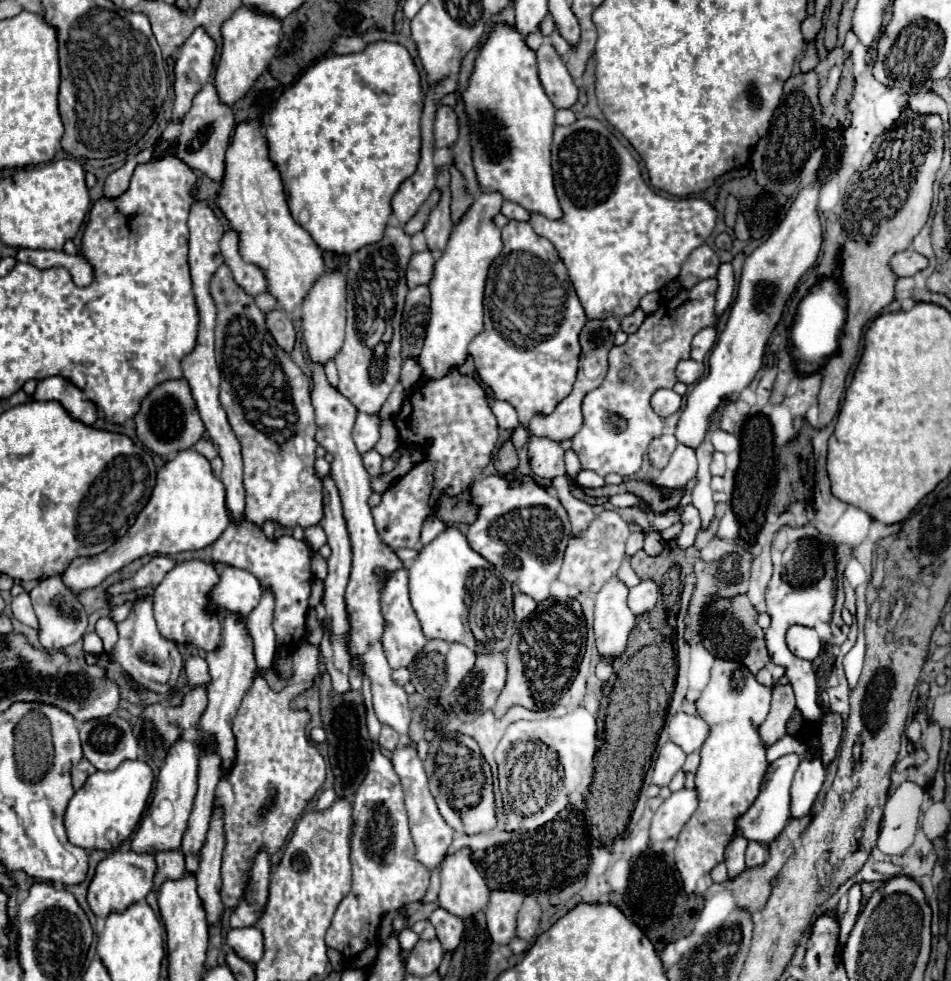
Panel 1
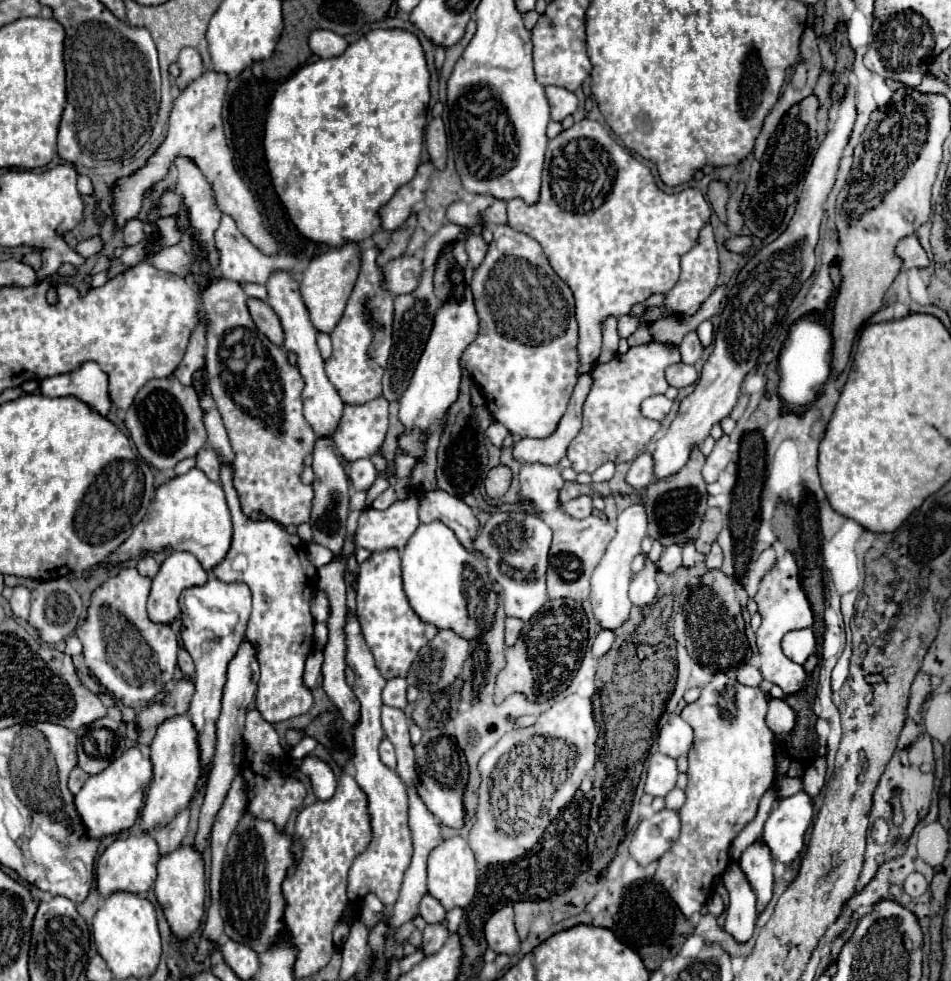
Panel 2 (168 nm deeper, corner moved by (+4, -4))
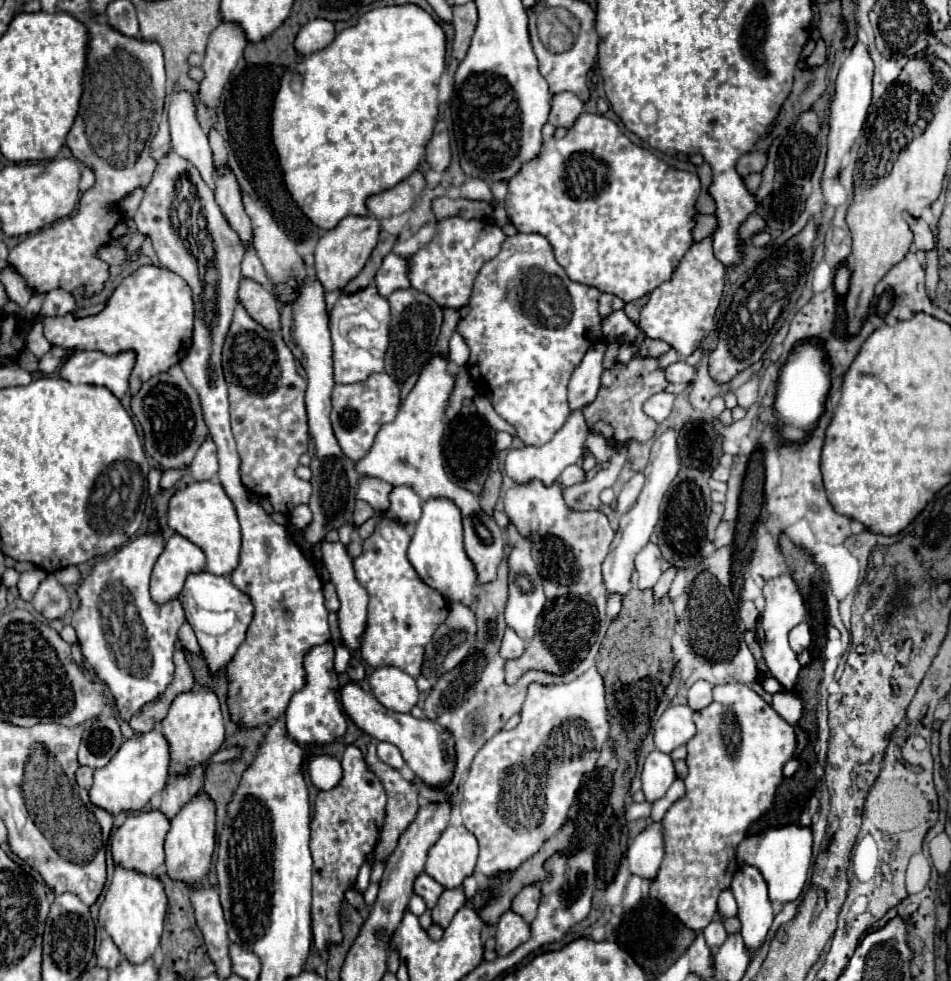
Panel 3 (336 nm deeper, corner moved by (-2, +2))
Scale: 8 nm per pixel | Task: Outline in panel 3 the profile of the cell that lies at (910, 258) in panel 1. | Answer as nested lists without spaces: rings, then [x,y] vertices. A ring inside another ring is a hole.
[[[905,211],[904,217],[912,229],[912,233],[914,233],[914,249],[932,251],[934,249],[934,235],[932,235],[928,223],[912,217],[907,211]]]

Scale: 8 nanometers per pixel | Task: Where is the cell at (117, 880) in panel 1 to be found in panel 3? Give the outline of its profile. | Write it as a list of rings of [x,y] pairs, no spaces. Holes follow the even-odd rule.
[[[160,811],[130,815],[122,823],[122,827],[112,835],[112,841],[110,841],[114,865],[126,867],[130,871],[138,871],[142,875],[154,875],[156,869],[164,865],[164,837],[168,829],[170,829],[170,823]]]

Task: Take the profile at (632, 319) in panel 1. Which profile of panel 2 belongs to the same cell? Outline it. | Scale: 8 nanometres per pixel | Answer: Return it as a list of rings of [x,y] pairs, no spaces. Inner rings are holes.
[[[640,325],[638,331],[634,335],[628,337],[628,345],[634,347],[634,345],[646,345],[646,343],[652,343],[652,337],[650,337],[650,331],[646,325]]]

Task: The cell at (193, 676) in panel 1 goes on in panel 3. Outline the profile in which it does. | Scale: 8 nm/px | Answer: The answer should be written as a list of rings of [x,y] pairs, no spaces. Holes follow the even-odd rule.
[[[184,623],[184,625],[180,627],[178,639],[180,639],[180,643],[182,643],[182,647],[184,647],[186,651],[190,651],[190,653],[194,653],[194,655],[200,653],[200,647],[198,647],[196,635],[194,635],[194,631],[192,631],[192,627],[190,627],[188,623]]]

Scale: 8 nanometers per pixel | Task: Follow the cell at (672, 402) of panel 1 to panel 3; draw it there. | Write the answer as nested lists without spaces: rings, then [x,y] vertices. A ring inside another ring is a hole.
[[[660,391],[656,395],[652,395],[650,399],[646,399],[644,403],[644,413],[650,415],[654,421],[664,421],[668,415],[670,415],[670,409],[672,409],[672,403],[674,403],[676,395],[668,393],[668,391]]]

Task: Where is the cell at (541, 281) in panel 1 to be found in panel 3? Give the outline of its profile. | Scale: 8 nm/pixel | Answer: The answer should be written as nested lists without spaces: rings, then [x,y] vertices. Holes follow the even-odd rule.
[[[516,233],[502,243],[500,253],[490,259],[478,273],[474,291],[470,297],[468,313],[458,321],[456,331],[464,337],[470,347],[468,371],[476,383],[480,395],[484,395],[494,411],[512,423],[518,431],[518,437],[526,445],[544,445],[548,443],[556,431],[566,423],[570,415],[568,405],[568,381],[576,365],[582,361],[586,349],[592,345],[596,337],[602,335],[602,319],[598,315],[598,297],[600,291],[582,283],[572,281],[564,269],[556,263],[550,243],[538,233]],[[512,253],[520,253],[526,257],[524,267],[514,283],[500,287],[494,283],[494,271],[498,263]]]

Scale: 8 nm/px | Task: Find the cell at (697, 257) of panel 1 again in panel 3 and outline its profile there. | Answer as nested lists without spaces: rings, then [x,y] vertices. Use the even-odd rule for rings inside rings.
[[[712,235],[694,243],[682,257],[678,269],[668,283],[656,287],[648,303],[640,311],[640,327],[646,337],[664,339],[682,357],[688,357],[714,329],[714,313],[722,297],[726,267],[716,259],[712,247]]]

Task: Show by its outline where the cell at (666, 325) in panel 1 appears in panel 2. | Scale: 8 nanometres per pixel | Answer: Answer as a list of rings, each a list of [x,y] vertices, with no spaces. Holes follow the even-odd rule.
[[[652,341],[648,345],[630,347],[626,355],[616,355],[612,361],[594,367],[592,387],[584,401],[584,425],[568,447],[568,459],[576,473],[594,473],[594,469],[606,461],[616,465],[634,461],[654,439],[660,423],[642,417],[640,403],[650,395],[666,393],[668,383],[664,379],[664,369],[672,363],[680,363],[678,349]]]

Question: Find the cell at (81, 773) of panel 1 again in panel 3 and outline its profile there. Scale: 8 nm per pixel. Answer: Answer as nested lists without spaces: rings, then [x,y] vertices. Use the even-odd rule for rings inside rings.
[[[78,767],[76,771],[76,783],[84,789],[90,789],[92,787],[92,769],[90,767]]]

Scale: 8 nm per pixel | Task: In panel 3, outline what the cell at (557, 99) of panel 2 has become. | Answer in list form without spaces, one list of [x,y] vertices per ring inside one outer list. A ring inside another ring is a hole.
[[[570,91],[556,93],[552,97],[552,111],[550,111],[550,123],[556,127],[572,127],[576,117],[582,113],[584,103]]]

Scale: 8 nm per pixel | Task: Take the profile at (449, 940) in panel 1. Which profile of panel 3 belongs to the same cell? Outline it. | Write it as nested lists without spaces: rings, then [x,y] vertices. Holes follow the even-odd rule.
[[[426,873],[418,875],[418,879],[414,883],[414,893],[424,899],[428,909],[432,909],[434,903],[438,903],[438,899],[442,897],[442,891],[444,891],[444,887],[438,881],[434,881],[430,875],[426,875]]]

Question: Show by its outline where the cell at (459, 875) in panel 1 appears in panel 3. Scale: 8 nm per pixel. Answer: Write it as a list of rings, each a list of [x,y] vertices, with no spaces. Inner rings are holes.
[[[448,825],[444,829],[442,837],[430,847],[424,871],[432,879],[436,879],[444,889],[454,889],[454,887],[462,887],[464,879],[474,873],[476,859],[478,859],[478,841],[476,841],[476,837],[470,831],[466,831],[464,825]]]

